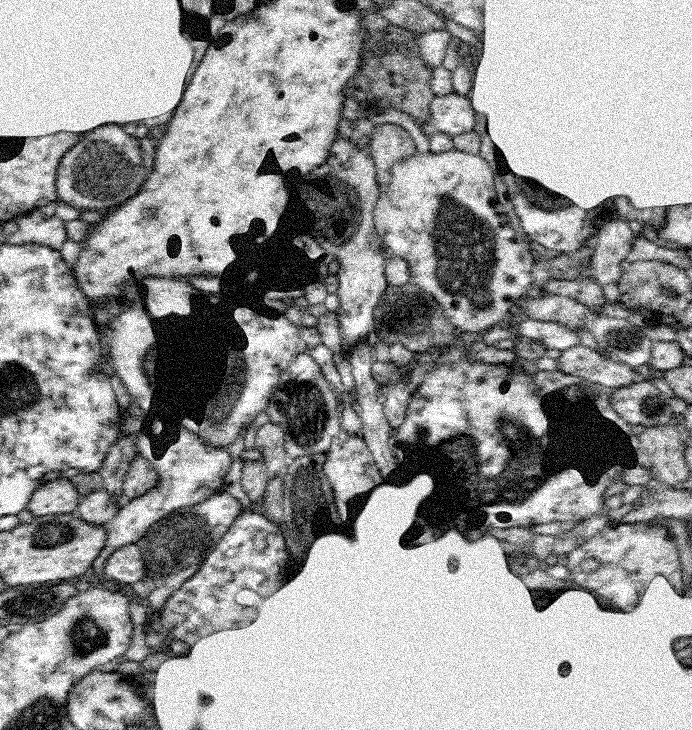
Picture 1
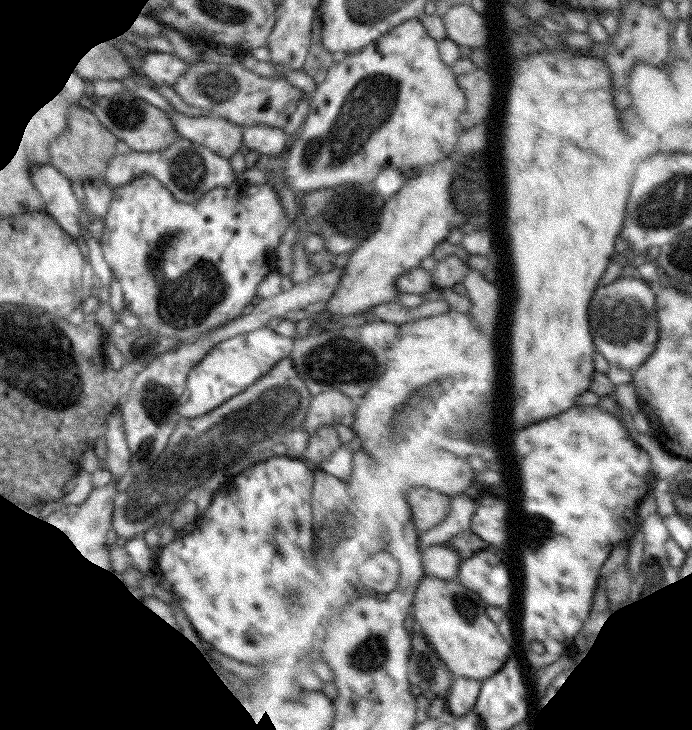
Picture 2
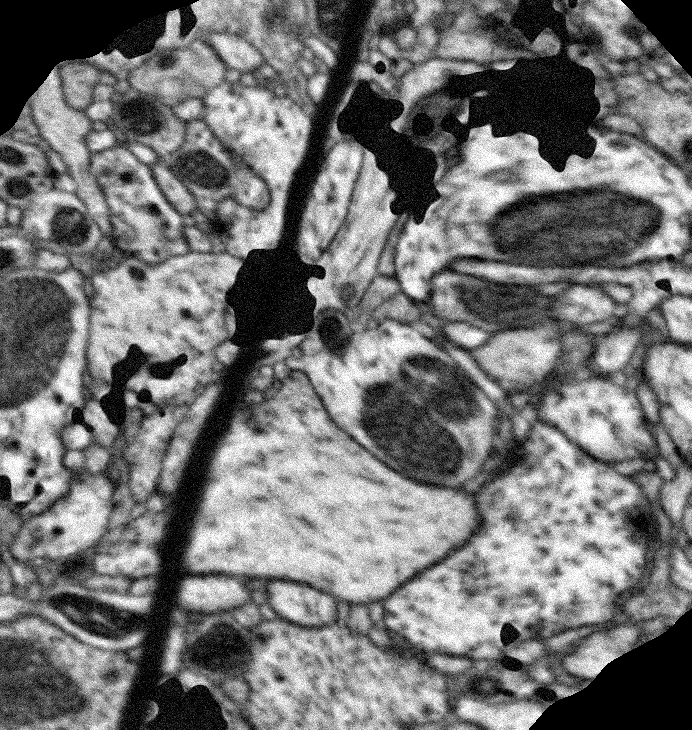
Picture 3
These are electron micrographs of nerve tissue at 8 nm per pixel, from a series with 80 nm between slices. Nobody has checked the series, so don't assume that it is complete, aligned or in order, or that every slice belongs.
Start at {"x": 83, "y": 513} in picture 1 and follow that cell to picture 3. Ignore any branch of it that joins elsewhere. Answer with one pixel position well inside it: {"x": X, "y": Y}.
{"x": 614, "y": 350}

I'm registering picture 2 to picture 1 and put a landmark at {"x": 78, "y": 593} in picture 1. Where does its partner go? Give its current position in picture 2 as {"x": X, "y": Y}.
{"x": 402, "y": 632}

